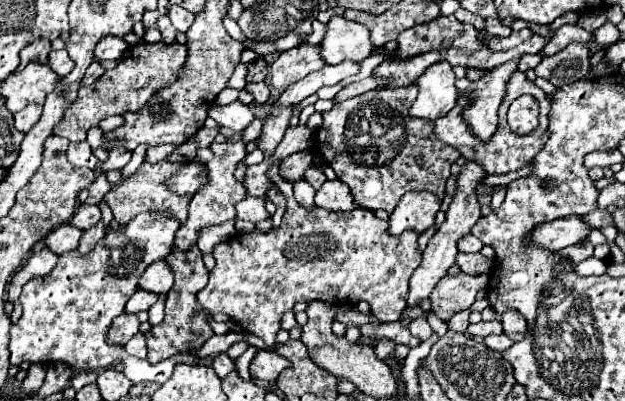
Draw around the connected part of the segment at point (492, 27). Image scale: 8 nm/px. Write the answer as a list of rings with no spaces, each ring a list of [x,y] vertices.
[[[487,19],[485,24],[486,31],[491,35],[507,37],[511,34],[511,28],[503,26],[497,19]]]

